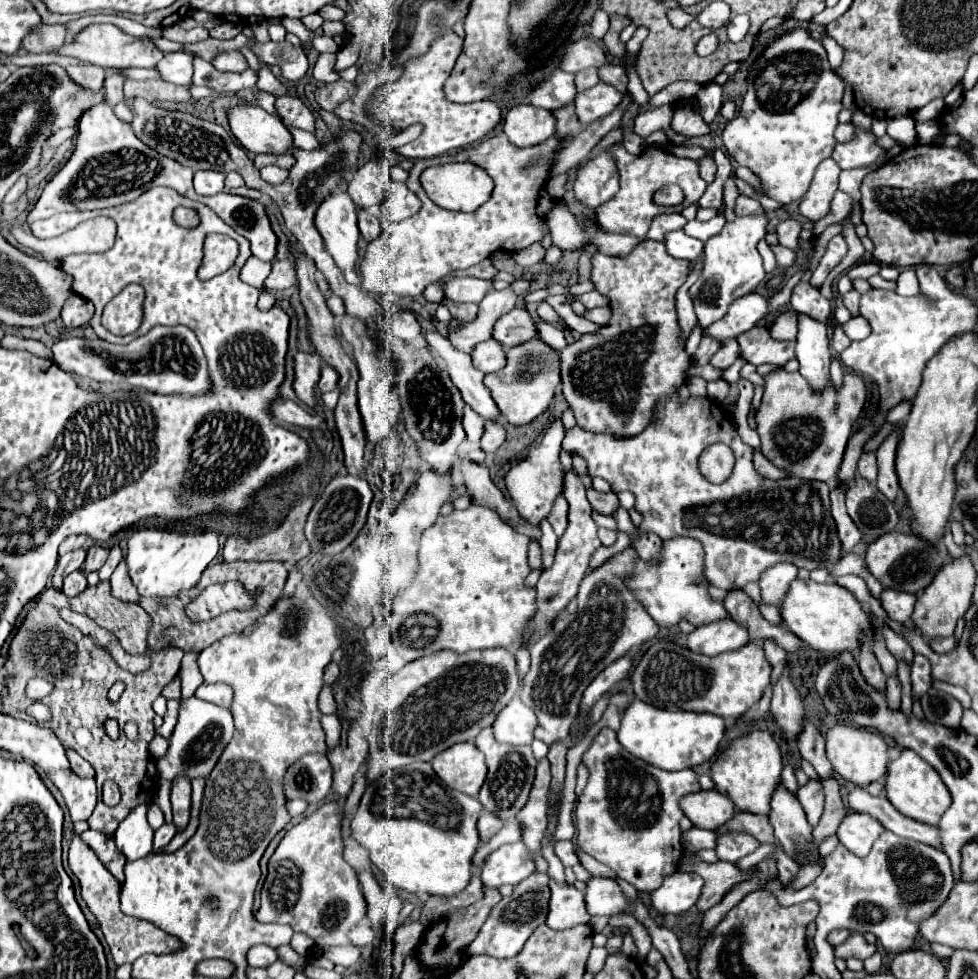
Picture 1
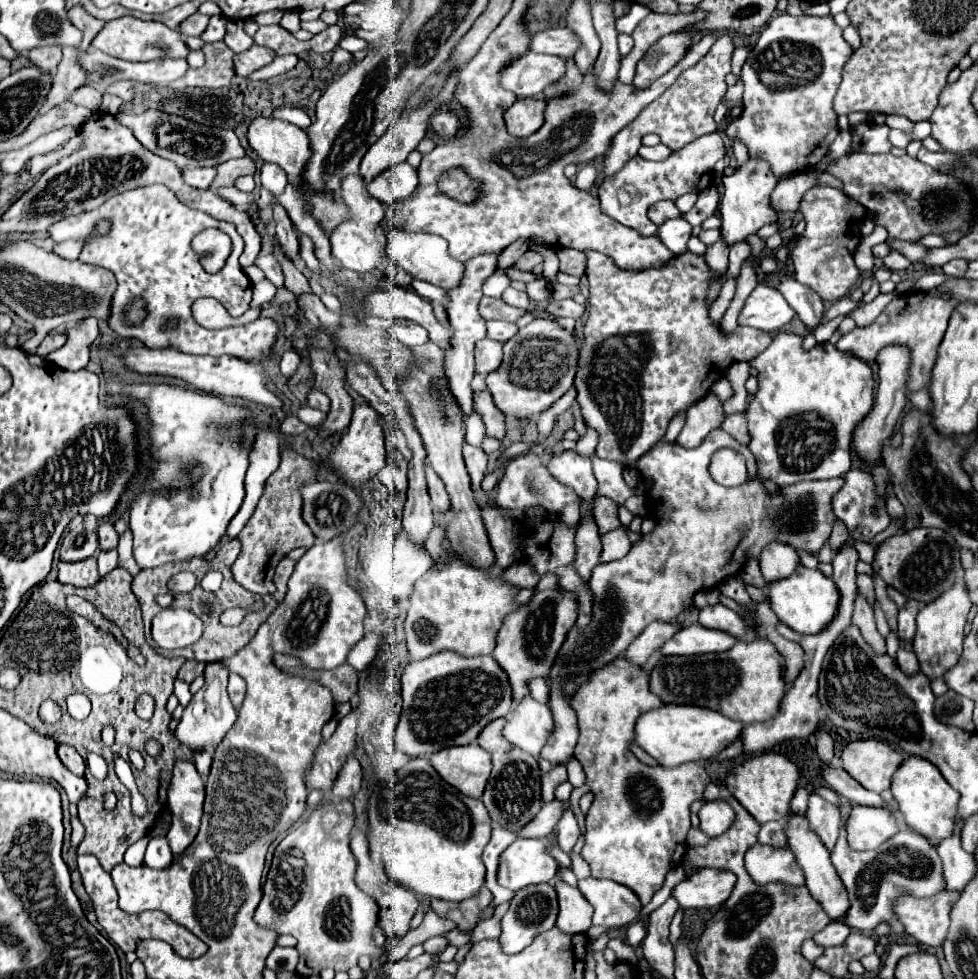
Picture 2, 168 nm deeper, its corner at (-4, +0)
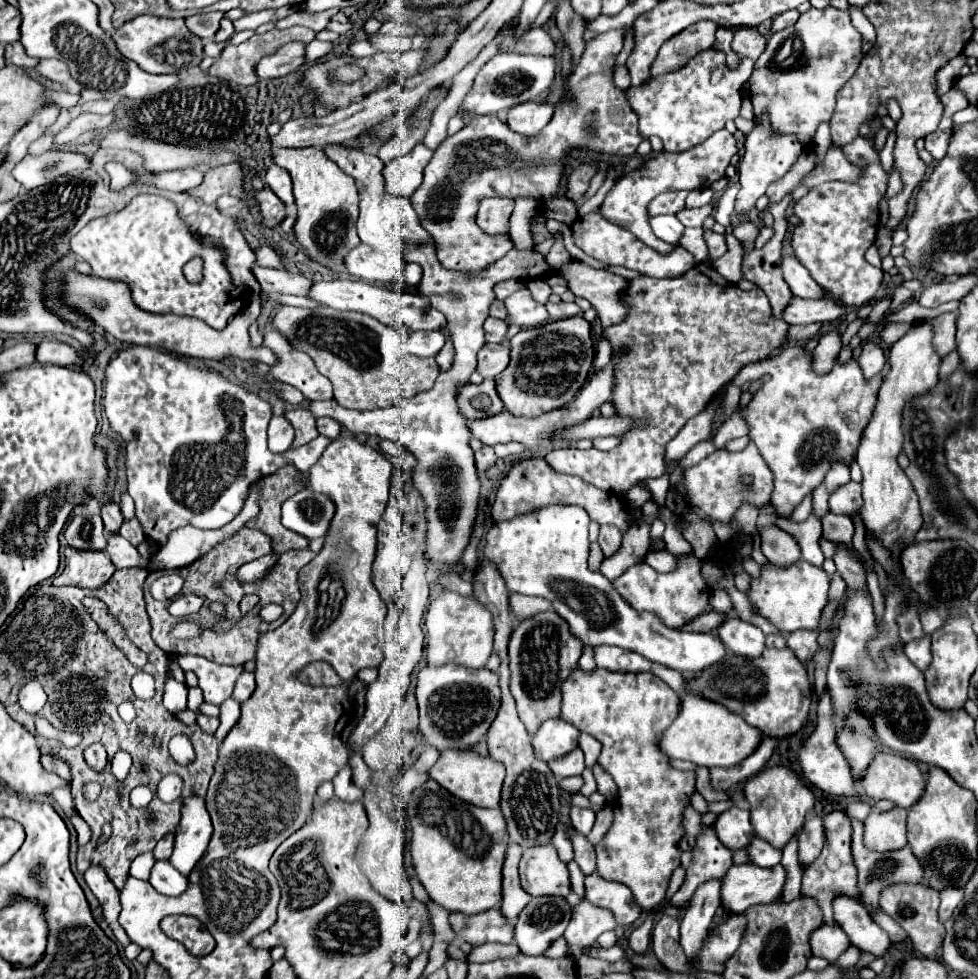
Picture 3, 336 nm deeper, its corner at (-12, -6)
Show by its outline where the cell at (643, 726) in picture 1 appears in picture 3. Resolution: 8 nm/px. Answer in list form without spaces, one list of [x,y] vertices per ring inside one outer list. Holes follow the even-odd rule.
[[[687,694],[679,718],[663,732],[659,746],[669,758],[687,760],[705,768],[733,768],[751,756],[761,740],[761,730],[749,726],[739,714],[729,712],[725,706],[719,706],[719,702],[711,702],[701,694]]]

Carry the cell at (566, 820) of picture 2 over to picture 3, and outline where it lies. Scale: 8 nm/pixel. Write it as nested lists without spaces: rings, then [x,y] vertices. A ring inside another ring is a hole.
[[[571,806],[571,824],[577,832],[581,834],[589,834],[593,824],[595,824],[595,812],[589,808],[579,808],[579,806]]]

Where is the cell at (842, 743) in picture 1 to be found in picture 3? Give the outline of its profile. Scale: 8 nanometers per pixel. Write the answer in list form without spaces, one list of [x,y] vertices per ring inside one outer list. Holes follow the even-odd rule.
[[[879,752],[861,786],[869,798],[891,800],[895,806],[909,810],[925,792],[925,774],[911,758]]]

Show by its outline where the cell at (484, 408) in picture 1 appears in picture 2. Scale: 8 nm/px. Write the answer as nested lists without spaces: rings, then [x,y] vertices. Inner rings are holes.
[[[389,286],[385,290],[375,290],[369,294],[361,306],[361,312],[377,318],[407,318],[421,324],[429,332],[429,340],[441,346],[441,350],[451,348],[453,332],[439,324],[433,314],[431,302],[423,300],[411,288]]]

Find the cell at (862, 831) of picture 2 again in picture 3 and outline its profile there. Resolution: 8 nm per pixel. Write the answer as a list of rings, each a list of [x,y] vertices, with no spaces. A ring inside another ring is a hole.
[[[893,808],[889,812],[873,812],[865,820],[865,846],[875,852],[891,852],[907,846],[907,810]]]

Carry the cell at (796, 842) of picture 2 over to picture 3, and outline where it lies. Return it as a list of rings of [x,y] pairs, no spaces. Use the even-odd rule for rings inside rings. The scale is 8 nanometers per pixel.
[[[839,896],[833,902],[833,910],[837,924],[845,930],[851,944],[857,946],[861,952],[875,956],[885,956],[889,952],[889,934],[877,926],[877,922],[859,902]]]

